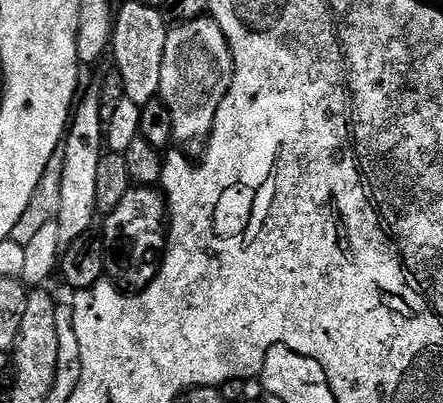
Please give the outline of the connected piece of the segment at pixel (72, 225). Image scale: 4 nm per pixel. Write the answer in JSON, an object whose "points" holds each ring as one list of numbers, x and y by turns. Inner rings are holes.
{"points":[[99,91,88,92,75,105,74,115,66,129,65,170,62,173,61,210,55,218,61,245,67,246,74,238,89,235,92,216,97,215,95,181,98,179,98,162,106,148,106,126,98,118]]}

